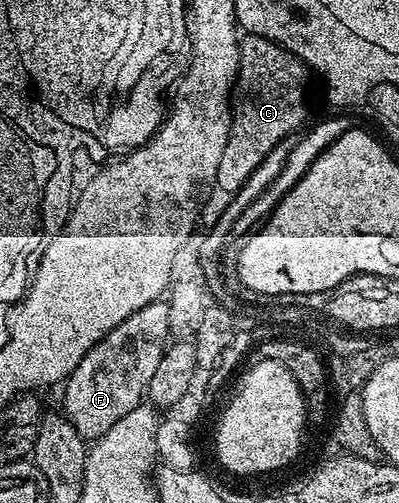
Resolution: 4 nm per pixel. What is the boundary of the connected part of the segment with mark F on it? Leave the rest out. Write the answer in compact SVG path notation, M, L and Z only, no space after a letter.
M165 299L153 300L148 306L136 310L120 326L116 326L104 337L76 366L76 370L64 381L66 393L62 396L61 411L66 420L72 422L83 440L93 442L99 440L124 414L143 403L147 388L156 371L162 355L171 339L169 303Z

